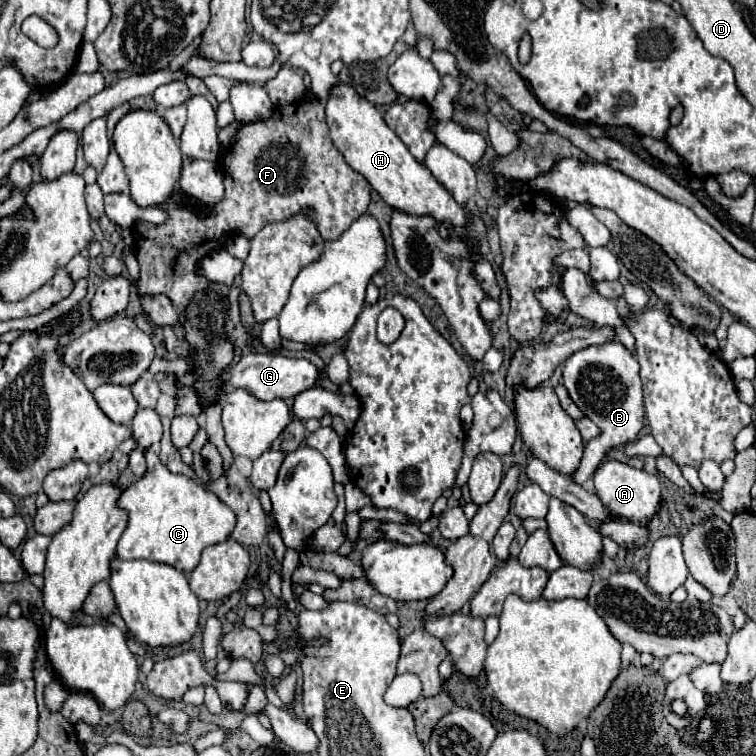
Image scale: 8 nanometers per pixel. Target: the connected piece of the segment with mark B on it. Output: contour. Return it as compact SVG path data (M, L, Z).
M617 341L603 345L591 345L575 351L563 365L563 385L567 387L575 405L601 429L601 435L591 439L585 447L579 467L571 473L575 483L585 483L597 465L603 461L605 453L613 447L623 447L633 441L643 427L643 389L639 379L637 357Z

